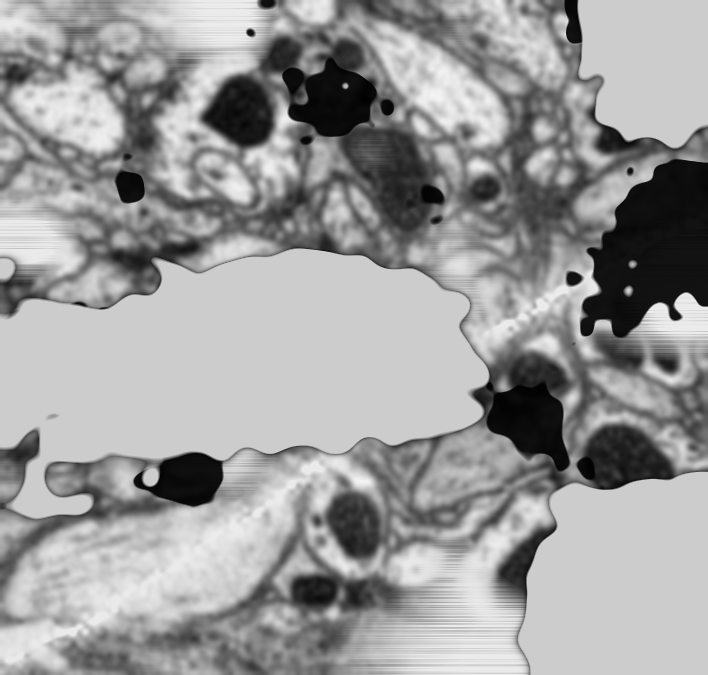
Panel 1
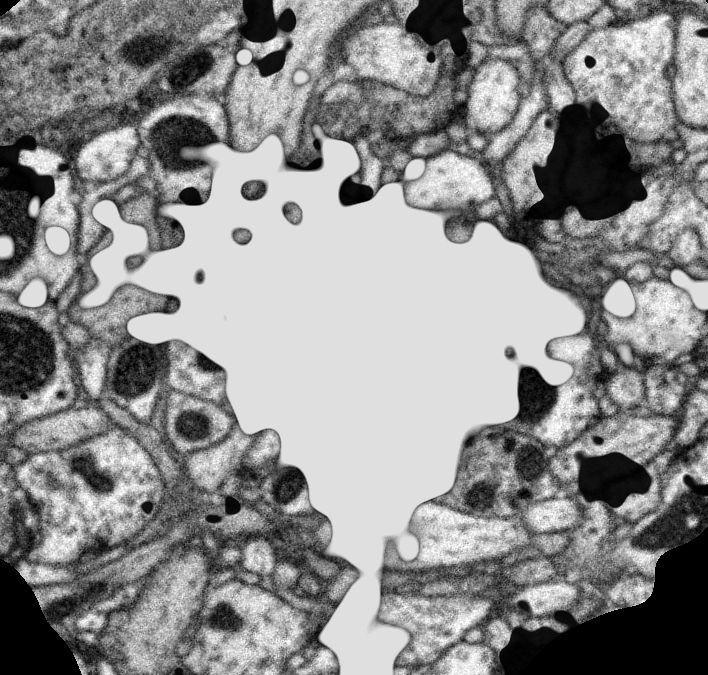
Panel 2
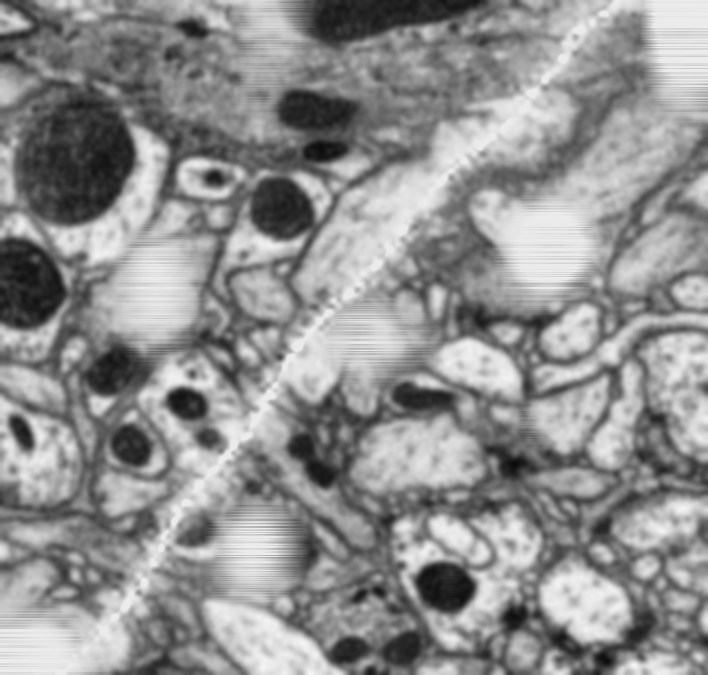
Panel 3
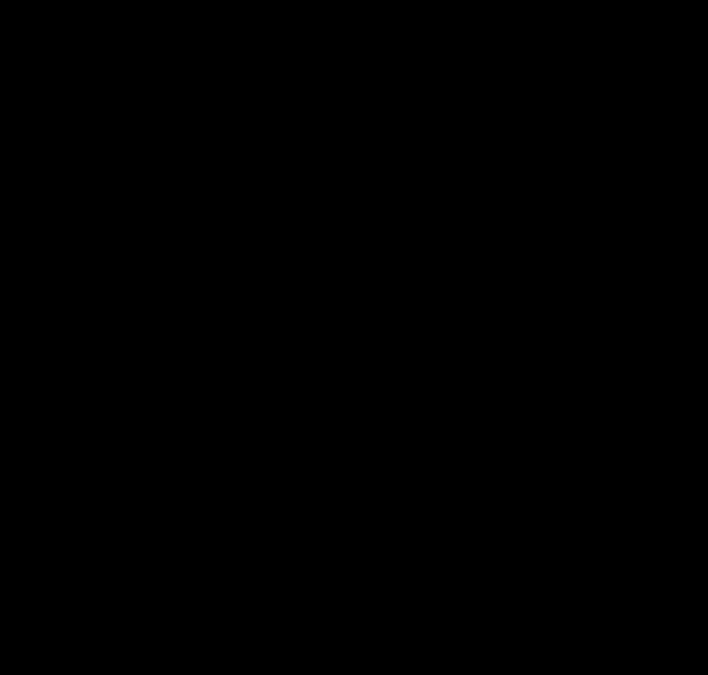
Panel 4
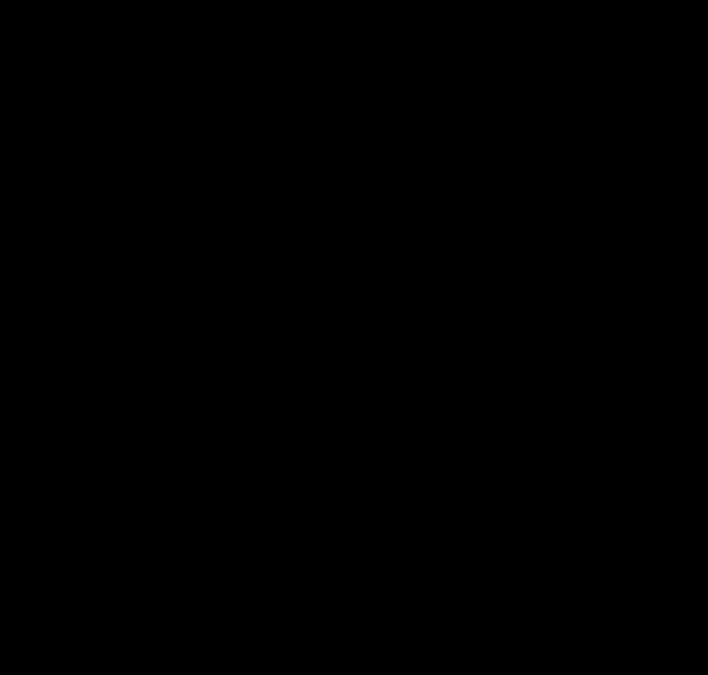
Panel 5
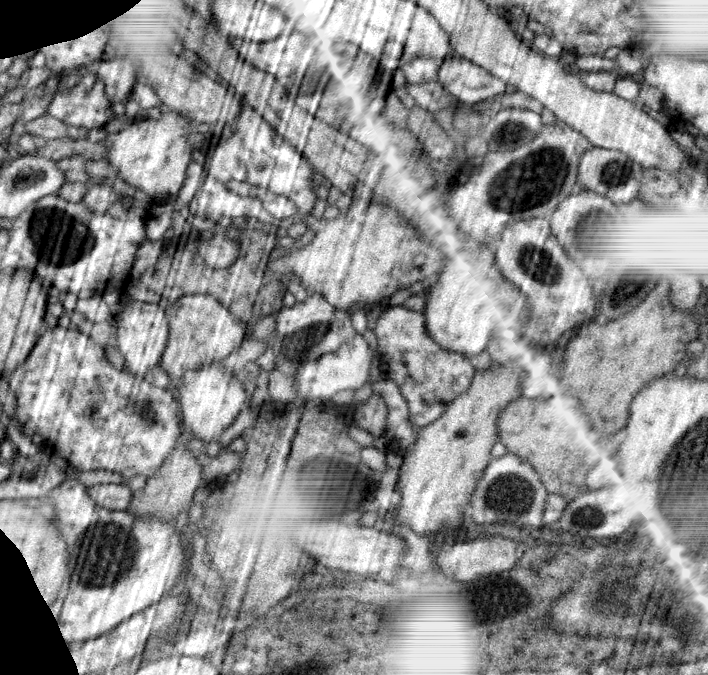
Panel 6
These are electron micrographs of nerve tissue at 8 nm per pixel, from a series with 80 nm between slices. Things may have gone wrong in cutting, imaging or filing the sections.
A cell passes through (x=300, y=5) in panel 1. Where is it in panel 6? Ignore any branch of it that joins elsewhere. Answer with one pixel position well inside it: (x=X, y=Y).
(x=244, y=17)

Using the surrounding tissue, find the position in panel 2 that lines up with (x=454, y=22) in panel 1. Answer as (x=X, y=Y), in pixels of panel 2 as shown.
(x=421, y=592)

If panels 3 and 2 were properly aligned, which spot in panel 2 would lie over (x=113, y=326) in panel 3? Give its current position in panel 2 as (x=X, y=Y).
(x=107, y=335)

